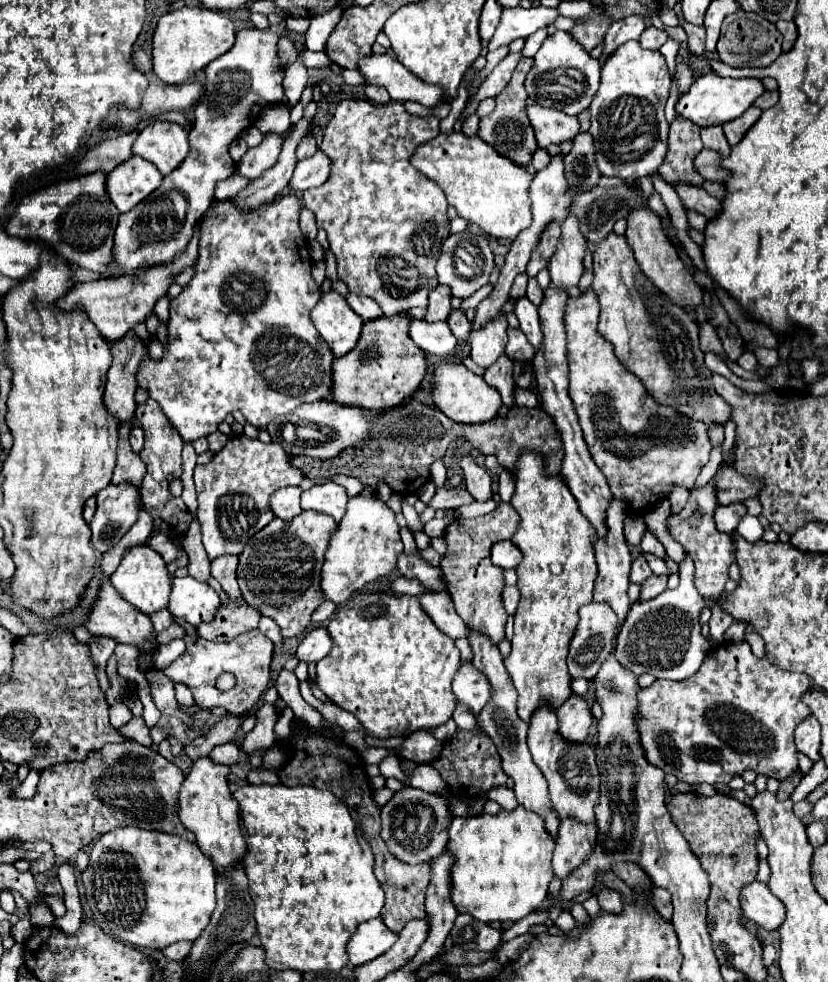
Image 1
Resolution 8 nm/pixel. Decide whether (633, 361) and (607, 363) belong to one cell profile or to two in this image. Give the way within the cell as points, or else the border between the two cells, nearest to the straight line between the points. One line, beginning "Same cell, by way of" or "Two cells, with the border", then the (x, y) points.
Two cells, with the border (599, 310), (598, 332), (604, 337), (604, 340), (612, 344), (616, 358), (620, 360), (624, 368), (640, 379), (646, 392), (658, 404), (665, 406)

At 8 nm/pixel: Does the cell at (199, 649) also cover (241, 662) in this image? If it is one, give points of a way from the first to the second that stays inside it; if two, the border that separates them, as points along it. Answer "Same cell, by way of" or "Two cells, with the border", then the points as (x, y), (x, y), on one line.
Same cell, by way of (218, 659)

